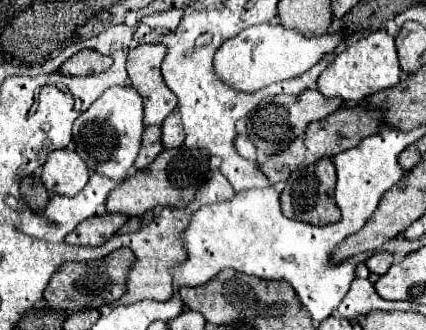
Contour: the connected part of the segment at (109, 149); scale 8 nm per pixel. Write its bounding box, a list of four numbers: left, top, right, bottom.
[73,87,143,181]

